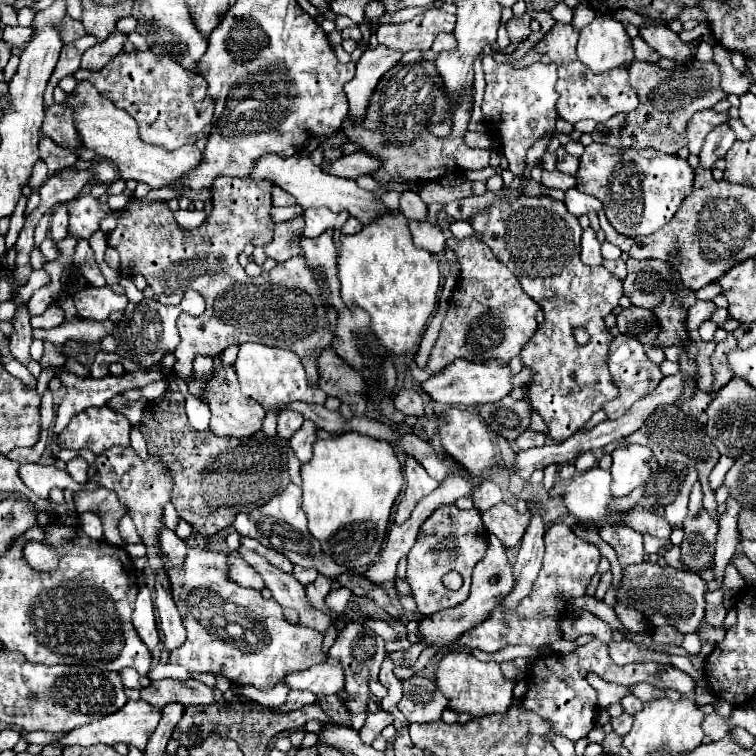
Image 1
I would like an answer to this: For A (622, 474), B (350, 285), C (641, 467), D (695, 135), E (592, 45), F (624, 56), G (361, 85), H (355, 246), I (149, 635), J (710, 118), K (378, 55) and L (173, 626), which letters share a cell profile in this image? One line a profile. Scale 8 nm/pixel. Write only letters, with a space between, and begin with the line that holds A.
A C
B H
D J
E F
G K
I
L

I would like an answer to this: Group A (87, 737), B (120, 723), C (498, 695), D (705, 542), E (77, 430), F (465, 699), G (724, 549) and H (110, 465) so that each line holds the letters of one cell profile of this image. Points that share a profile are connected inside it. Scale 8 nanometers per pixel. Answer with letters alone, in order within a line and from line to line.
A B
C F
D
E
G
H

